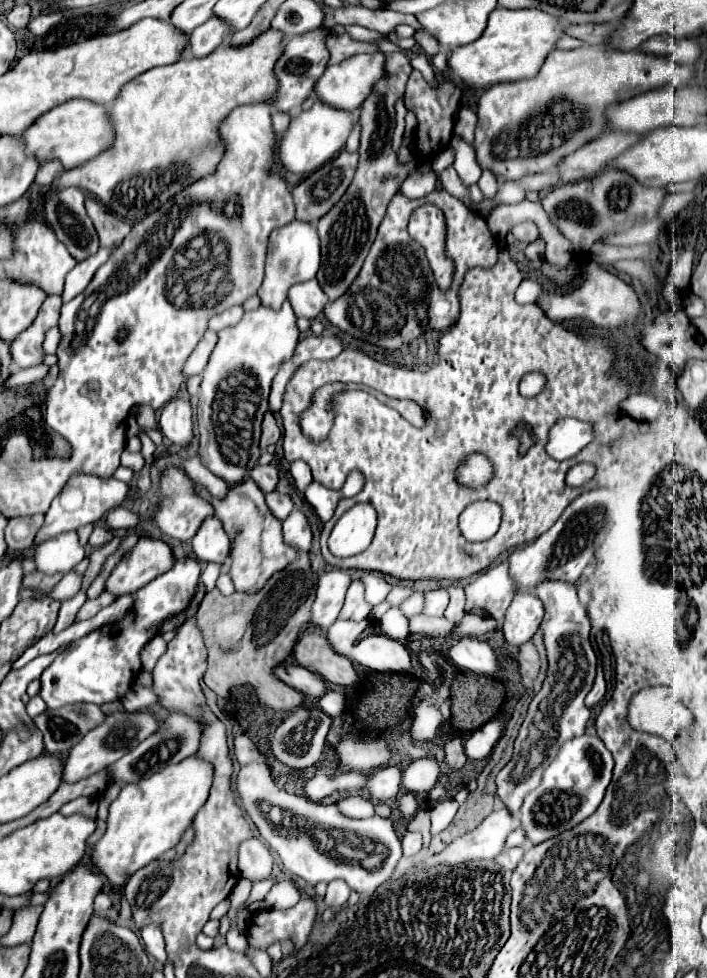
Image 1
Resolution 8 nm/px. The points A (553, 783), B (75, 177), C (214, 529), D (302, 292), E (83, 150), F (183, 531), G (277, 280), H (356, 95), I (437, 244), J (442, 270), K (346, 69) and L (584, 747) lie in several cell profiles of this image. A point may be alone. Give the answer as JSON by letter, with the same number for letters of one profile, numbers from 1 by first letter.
{"A":1,"B":2,"C":3,"D":4,"E":5,"F":6,"G":7,"H":8,"I":9,"J":9,"K":8,"L":1}

